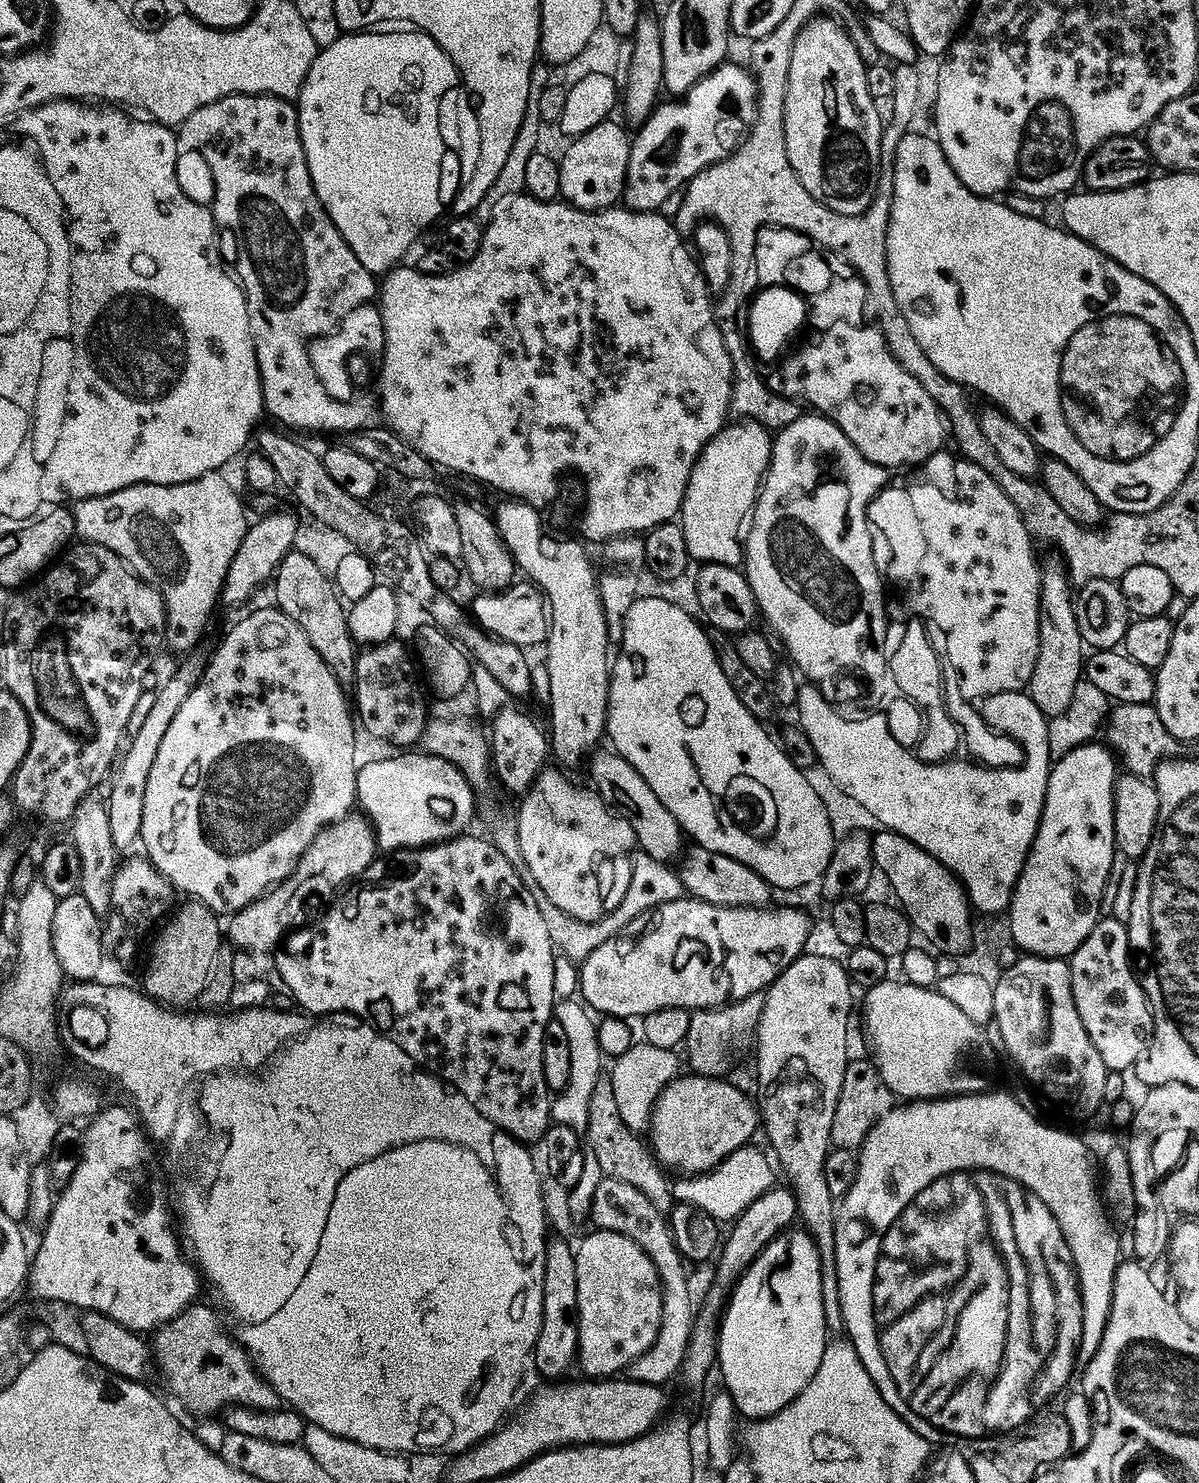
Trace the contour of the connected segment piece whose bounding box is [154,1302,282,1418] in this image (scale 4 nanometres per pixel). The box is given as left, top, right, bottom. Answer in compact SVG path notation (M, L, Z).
M197 1302L187 1308L178 1318L155 1333L154 1364L160 1367L160 1376L168 1383L168 1388L189 1408L197 1412L200 1418L212 1418L229 1408L253 1408L262 1412L279 1412L282 1408L280 1396L270 1386L263 1375L252 1365L252 1360L228 1337L220 1316L203 1302Z

